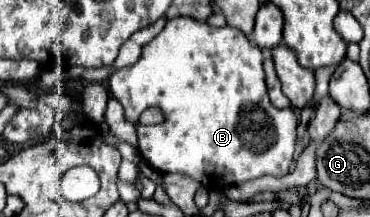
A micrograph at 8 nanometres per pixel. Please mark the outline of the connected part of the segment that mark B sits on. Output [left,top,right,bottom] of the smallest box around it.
[109,18,297,190]

